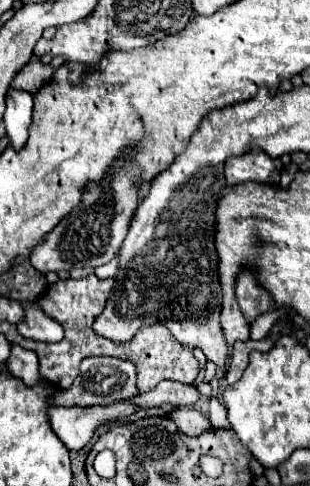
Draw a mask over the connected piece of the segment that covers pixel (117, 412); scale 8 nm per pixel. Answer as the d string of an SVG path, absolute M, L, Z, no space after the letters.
M113 403L107 407L49 407L49 423L55 435L67 445L71 451L81 451L91 441L93 433L99 425L109 419L127 419L129 415L137 413L139 407L129 403Z

